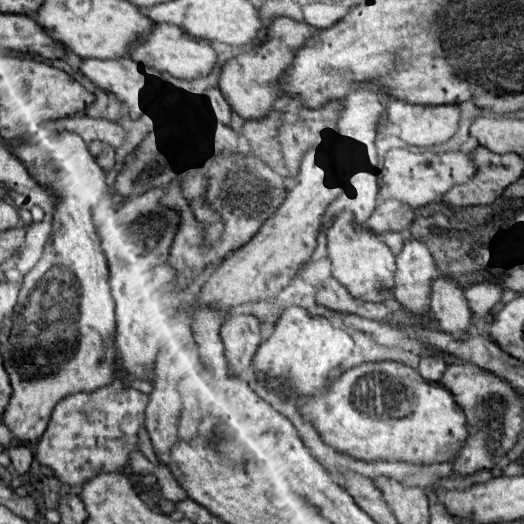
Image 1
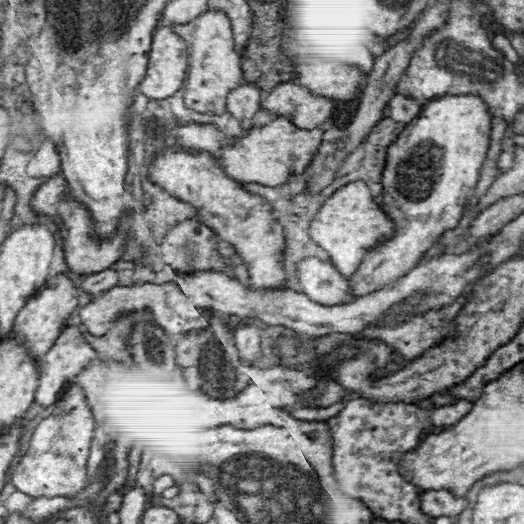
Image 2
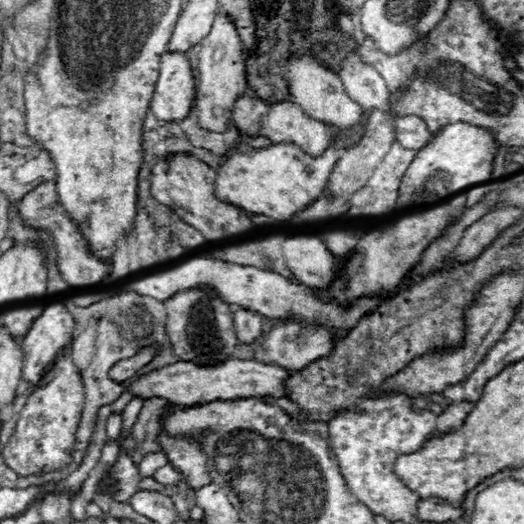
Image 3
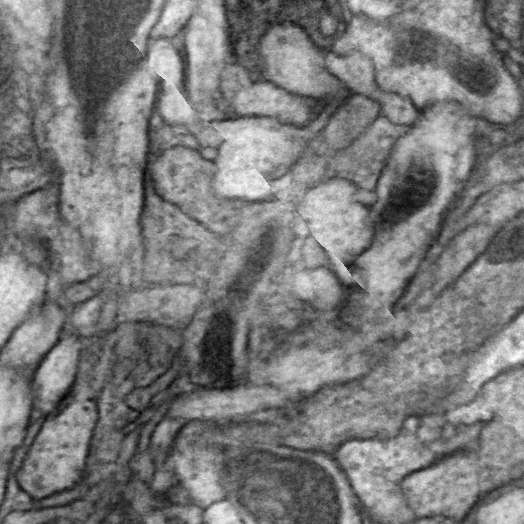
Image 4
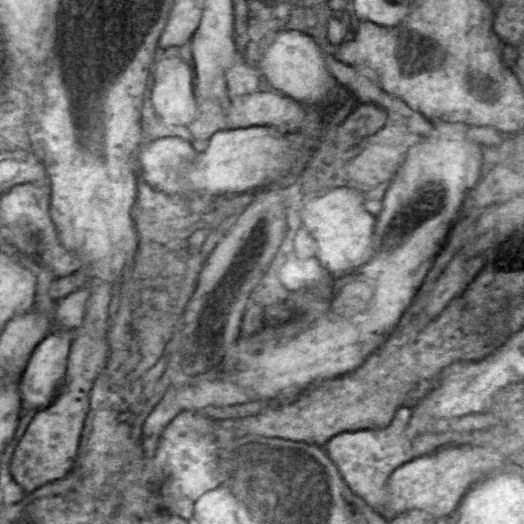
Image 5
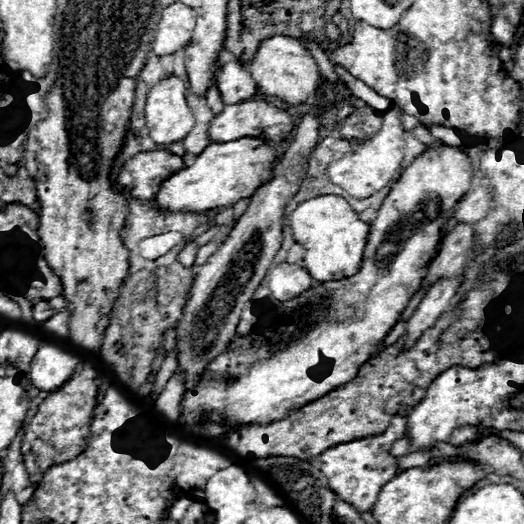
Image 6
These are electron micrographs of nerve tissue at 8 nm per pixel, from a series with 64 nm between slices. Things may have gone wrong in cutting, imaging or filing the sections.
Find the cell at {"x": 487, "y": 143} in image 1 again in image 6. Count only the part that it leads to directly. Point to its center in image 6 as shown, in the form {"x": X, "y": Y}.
{"x": 176, "y": 29}

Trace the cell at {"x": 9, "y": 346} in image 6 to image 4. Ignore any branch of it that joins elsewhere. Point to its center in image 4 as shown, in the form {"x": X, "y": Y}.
{"x": 33, "y": 339}

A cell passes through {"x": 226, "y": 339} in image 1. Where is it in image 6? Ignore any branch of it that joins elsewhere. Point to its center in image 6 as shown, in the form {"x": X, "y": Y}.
{"x": 286, "y": 282}

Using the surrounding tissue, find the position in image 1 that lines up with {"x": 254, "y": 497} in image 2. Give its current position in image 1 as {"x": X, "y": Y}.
{"x": 43, "y": 306}

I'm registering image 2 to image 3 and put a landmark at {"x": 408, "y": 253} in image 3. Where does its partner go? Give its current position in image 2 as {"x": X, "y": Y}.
{"x": 408, "y": 263}

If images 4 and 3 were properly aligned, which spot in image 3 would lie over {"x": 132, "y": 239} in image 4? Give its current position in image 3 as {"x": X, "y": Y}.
{"x": 129, "y": 245}

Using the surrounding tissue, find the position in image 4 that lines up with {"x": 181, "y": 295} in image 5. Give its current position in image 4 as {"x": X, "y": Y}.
{"x": 189, "y": 304}

